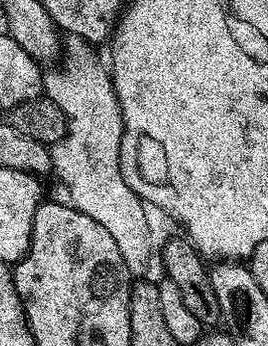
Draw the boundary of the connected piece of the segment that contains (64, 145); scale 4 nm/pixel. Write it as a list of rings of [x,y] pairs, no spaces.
[[[62,68],[59,72],[47,71],[44,76],[45,99],[56,102],[64,110],[66,133],[60,142],[50,148],[50,164],[58,180],[70,191],[69,203],[76,210],[88,214],[92,222],[100,222],[108,235],[116,241],[116,246],[124,258],[124,266],[132,274],[142,272],[150,264],[152,247],[148,242],[146,219],[143,215],[142,199],[124,182],[120,174],[120,138],[122,137],[122,111],[114,93],[114,84],[110,81],[109,71],[102,68]]]

